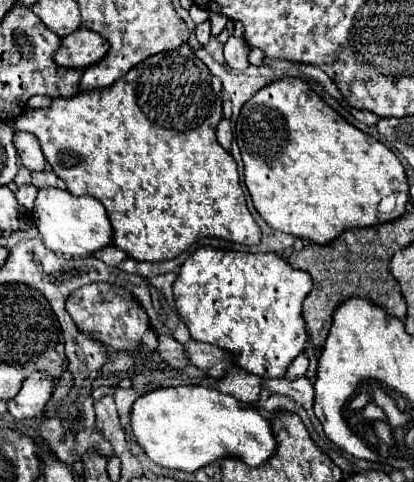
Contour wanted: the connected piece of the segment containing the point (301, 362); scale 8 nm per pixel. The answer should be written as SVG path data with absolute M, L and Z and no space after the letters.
M301 351L293 361L291 361L291 365L289 365L289 369L287 369L287 379L297 379L297 377L303 377L305 375L305 371L307 371L307 365L309 365L309 361L307 361L307 355L305 355L305 351Z

